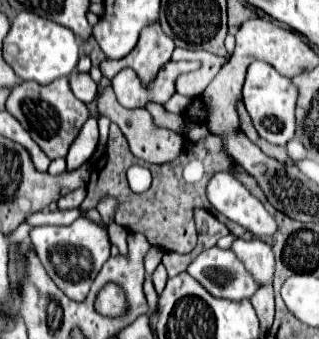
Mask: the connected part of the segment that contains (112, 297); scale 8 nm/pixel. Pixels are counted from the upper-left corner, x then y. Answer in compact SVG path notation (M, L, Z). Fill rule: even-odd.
M107 283L95 299L95 311L101 315L107 315L107 317L125 315L127 301L125 301L123 289L117 283Z

